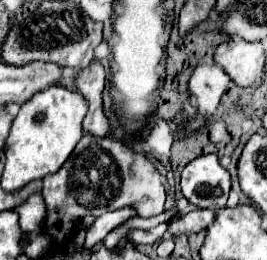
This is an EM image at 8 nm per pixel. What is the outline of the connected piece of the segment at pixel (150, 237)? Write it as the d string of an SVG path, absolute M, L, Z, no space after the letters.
M164 222L156 228L152 228L152 230L132 230L126 238L132 240L132 242L138 242L138 244L156 244L156 242L162 240L166 230L168 230L168 224Z

